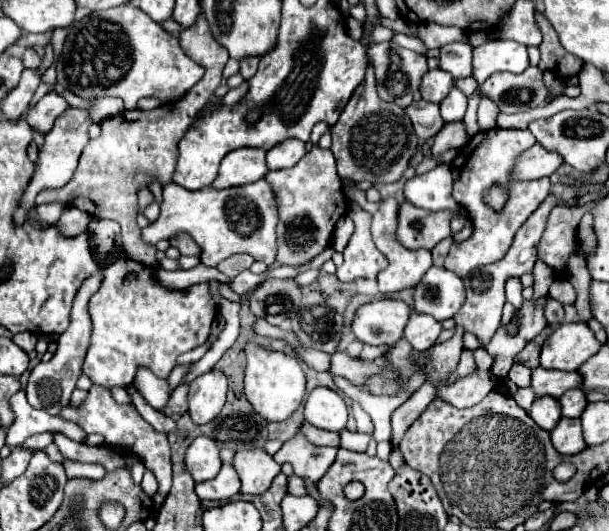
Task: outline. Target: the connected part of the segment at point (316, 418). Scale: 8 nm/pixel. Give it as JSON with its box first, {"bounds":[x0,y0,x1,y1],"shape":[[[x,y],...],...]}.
{"bounds":[305,386,347,432],"shape":[[[317,386],[305,402],[305,420],[317,428],[341,432],[347,424],[347,406],[341,394]]]}

